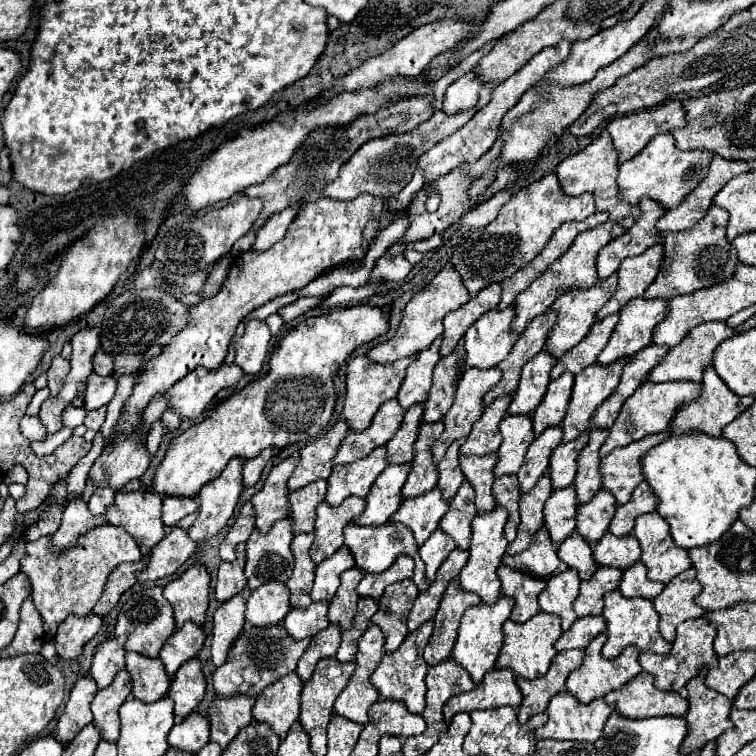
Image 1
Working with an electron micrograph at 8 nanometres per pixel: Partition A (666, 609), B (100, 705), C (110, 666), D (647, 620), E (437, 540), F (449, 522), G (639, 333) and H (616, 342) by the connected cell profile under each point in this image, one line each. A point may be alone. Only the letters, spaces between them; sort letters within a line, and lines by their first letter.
A
B
C
D
E
F
G H

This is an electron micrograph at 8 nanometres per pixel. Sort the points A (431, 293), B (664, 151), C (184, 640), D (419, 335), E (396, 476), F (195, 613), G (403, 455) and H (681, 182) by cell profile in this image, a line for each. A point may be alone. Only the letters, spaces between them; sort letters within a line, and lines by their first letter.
A D
B H
C
E
F
G

